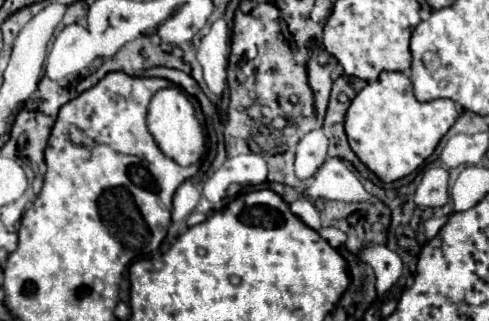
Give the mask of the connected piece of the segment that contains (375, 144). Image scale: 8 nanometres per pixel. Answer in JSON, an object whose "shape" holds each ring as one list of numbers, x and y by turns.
{"shape":[[382,72,376,82,368,82,352,100,344,126,350,148,362,164,382,182,394,182,426,162,454,120,452,100,418,102,408,76,402,72]]}

